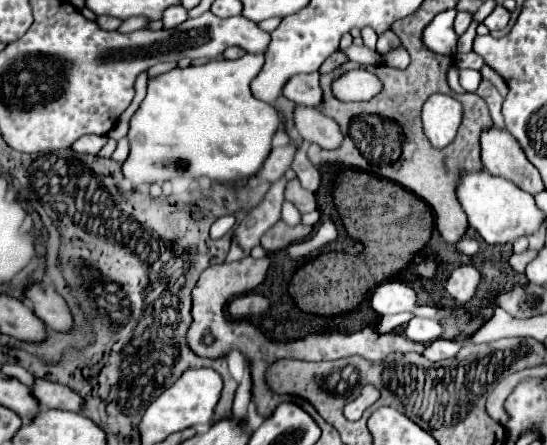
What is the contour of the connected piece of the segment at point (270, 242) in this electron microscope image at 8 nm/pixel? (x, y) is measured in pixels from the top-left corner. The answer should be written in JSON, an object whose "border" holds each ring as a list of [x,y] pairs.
{"border":[[[283,220],[275,222],[261,238],[261,246],[265,250],[285,250],[289,248],[291,244],[307,238],[311,232],[311,226],[303,226],[303,224],[297,224],[297,226],[287,226]]]}

